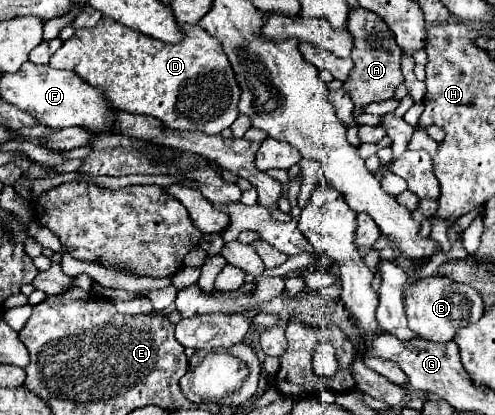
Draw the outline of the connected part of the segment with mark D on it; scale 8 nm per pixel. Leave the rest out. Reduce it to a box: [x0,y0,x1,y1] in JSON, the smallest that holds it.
[49,18,241,134]

